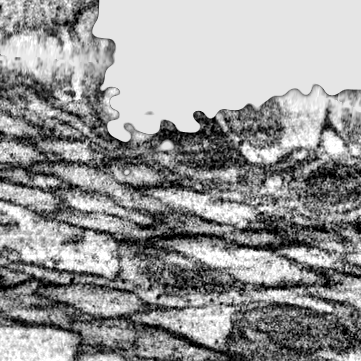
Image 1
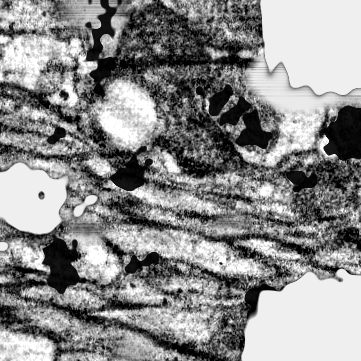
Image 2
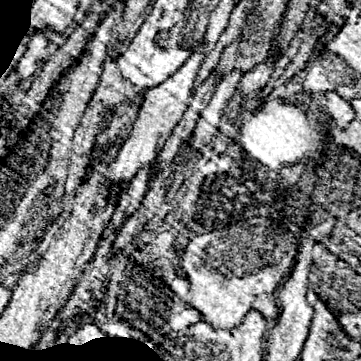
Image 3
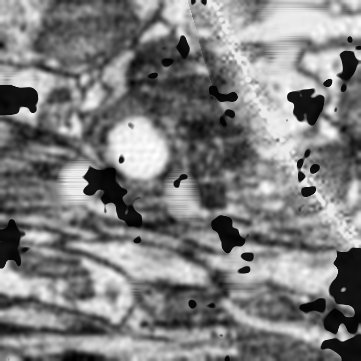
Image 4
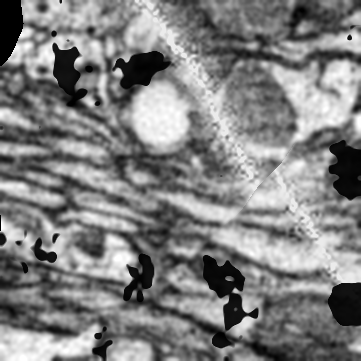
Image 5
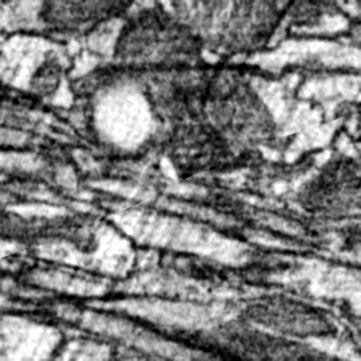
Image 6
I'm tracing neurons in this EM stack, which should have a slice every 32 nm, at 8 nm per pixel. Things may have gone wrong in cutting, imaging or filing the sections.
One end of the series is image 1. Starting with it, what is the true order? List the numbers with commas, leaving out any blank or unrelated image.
1, 5, 2, 6, 3, 4

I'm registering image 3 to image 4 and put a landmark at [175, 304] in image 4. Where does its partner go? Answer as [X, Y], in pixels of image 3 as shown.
[115, 123]

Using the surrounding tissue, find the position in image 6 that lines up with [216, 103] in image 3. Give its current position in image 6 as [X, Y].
[110, 188]

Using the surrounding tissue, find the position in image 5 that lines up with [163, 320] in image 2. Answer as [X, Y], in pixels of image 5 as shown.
[204, 308]

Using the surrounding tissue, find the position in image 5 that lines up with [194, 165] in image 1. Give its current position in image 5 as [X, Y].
[217, 171]

